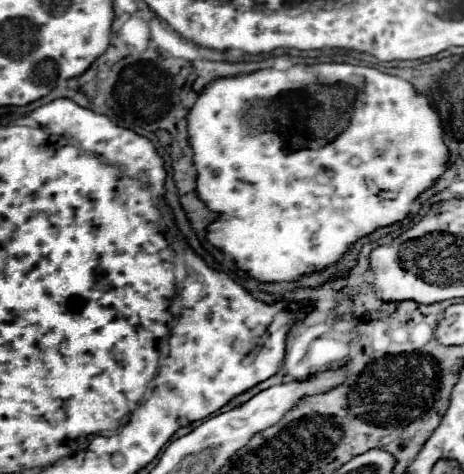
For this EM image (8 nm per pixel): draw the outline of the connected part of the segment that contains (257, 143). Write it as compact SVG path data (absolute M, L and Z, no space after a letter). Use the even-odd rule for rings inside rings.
M346 63L294 65L286 71L262 69L250 75L218 79L202 91L192 107L188 115L188 133L194 149L194 165L198 169L198 197L220 215L220 219L208 227L208 241L232 255L240 269L266 283L294 281L310 271L330 267L356 239L404 219L410 213L412 201L444 173L444 163L448 159L440 119L426 97L418 95L414 87L400 77ZM336 83L364 91L364 103L360 103L360 99L354 101L348 129L320 149L286 151L286 145L276 131L252 135L240 125L240 115L250 99L274 99L284 91Z

